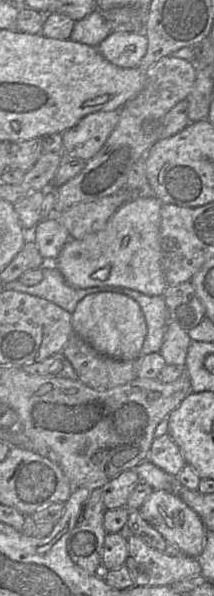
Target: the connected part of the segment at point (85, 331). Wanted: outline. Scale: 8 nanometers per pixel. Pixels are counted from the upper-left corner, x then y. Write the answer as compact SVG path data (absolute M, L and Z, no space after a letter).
M100 292L85 296L71 313L73 333L98 353L116 360L135 360L141 356L147 324L139 304L129 296L116 292Z

